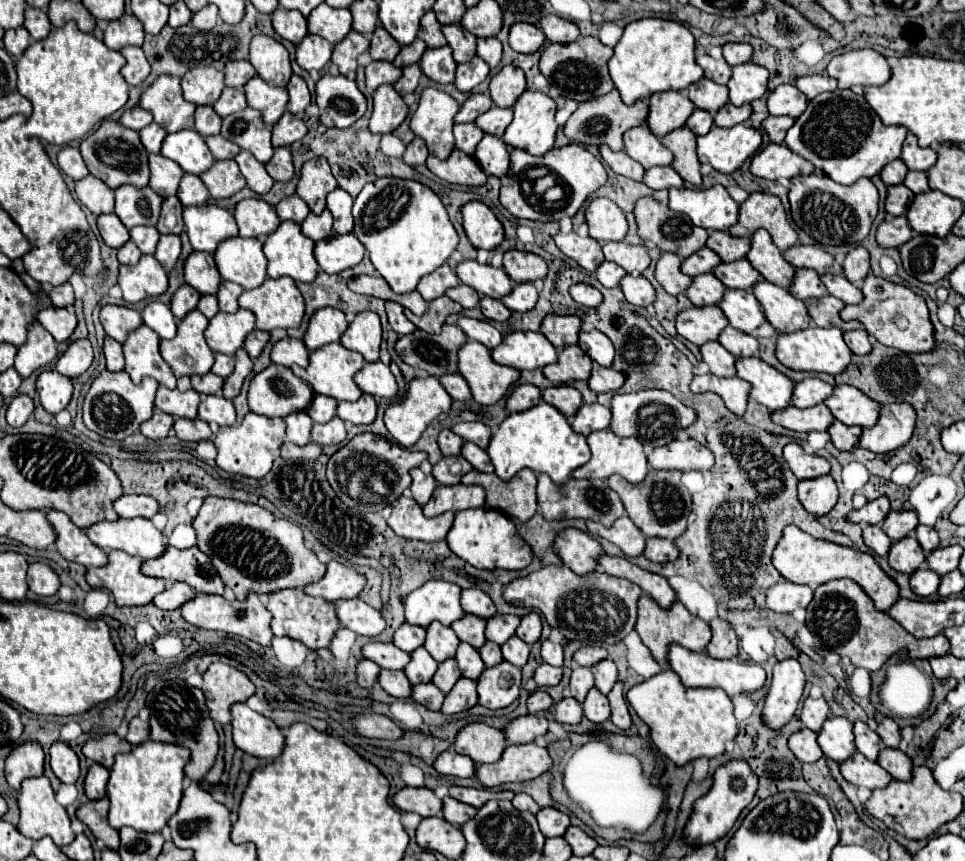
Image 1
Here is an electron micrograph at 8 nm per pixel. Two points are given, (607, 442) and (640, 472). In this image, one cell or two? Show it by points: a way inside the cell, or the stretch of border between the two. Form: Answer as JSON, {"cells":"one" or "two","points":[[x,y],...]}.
{"cells":"one","points":[[625,454]]}

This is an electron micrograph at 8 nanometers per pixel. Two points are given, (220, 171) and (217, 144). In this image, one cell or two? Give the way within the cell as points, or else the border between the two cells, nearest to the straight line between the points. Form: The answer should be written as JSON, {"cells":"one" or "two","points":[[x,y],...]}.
{"cells":"two","points":[[216,160],[235,159]]}

